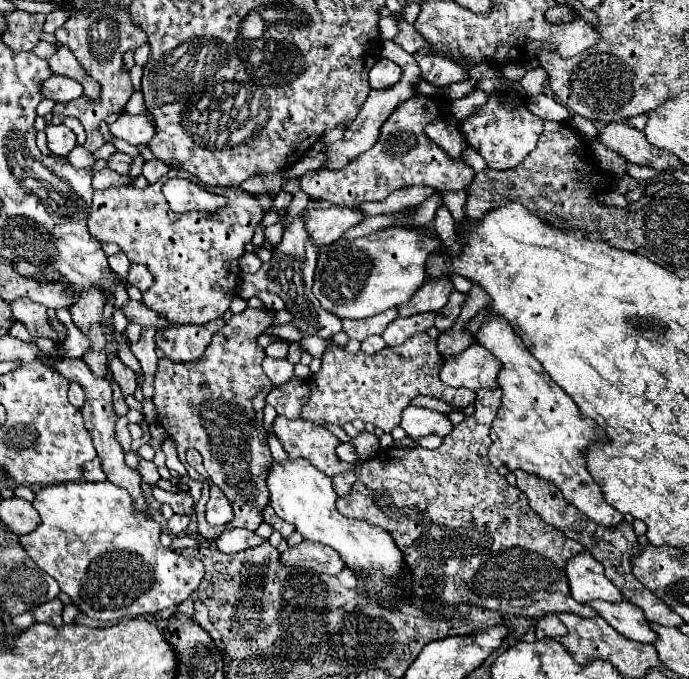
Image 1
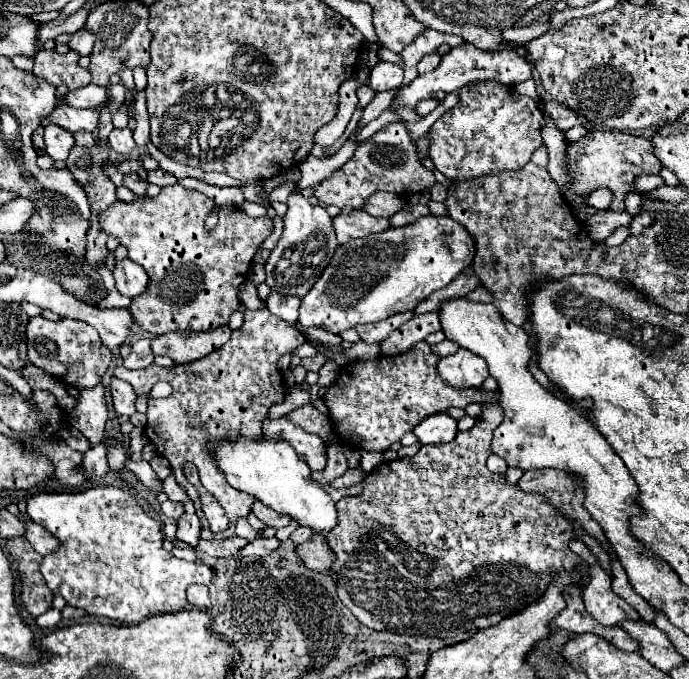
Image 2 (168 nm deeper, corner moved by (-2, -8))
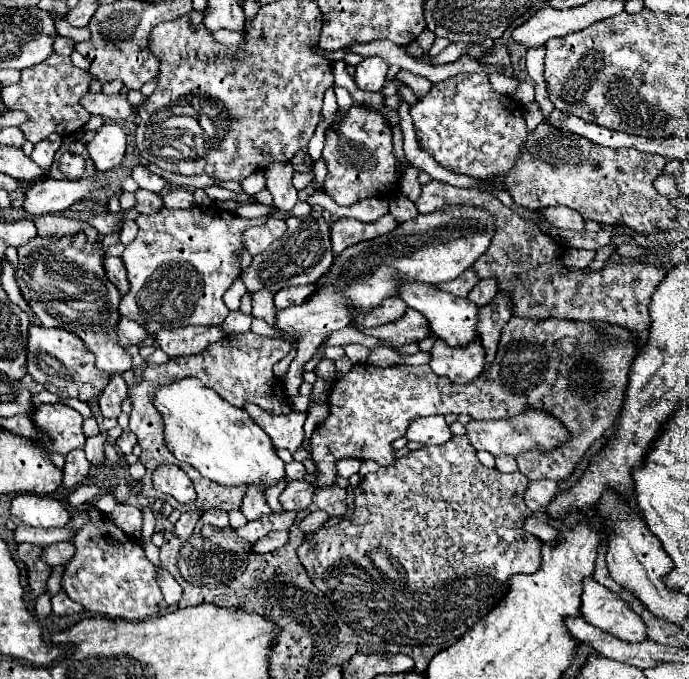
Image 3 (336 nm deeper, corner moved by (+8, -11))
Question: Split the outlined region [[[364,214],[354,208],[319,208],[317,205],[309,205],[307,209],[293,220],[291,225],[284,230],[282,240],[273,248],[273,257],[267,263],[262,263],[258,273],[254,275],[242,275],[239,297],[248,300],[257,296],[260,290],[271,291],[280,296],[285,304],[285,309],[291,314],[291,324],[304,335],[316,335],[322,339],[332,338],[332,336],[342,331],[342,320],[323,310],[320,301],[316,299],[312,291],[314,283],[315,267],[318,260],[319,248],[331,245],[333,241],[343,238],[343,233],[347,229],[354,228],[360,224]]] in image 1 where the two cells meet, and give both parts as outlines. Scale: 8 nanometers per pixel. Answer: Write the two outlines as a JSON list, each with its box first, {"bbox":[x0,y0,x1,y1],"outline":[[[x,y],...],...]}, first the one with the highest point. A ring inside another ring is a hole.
[{"bbox":[302,205,364,248],"outline":[[[309,205],[302,213],[306,232],[310,240],[317,248],[325,248],[333,241],[343,238],[347,229],[360,224],[364,214],[354,208],[319,208],[317,205]]]},{"bbox":[237,215,342,340],"outline":[[[302,215],[294,219],[283,233],[280,243],[272,249],[273,257],[271,260],[262,263],[258,273],[254,273],[250,277],[248,275],[241,276],[244,285],[240,285],[240,293],[237,293],[237,295],[248,300],[257,296],[260,290],[271,291],[283,299],[285,309],[291,314],[291,324],[300,333],[308,336],[316,335],[316,337],[330,340],[332,336],[342,331],[342,320],[338,316],[323,310],[320,301],[316,299],[312,291],[319,248],[314,246],[314,243],[310,240]]]}]

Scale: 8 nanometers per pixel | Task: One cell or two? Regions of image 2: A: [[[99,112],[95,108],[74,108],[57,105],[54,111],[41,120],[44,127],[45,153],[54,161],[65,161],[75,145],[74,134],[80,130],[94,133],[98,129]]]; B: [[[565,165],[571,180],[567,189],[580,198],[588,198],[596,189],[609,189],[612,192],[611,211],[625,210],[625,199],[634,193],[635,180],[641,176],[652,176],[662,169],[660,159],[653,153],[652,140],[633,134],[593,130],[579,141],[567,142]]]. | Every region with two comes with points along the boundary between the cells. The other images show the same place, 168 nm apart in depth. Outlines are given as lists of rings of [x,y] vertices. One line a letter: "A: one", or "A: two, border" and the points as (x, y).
A: two, border (44, 127), (47, 124), (57, 124), (72, 133)
B: one

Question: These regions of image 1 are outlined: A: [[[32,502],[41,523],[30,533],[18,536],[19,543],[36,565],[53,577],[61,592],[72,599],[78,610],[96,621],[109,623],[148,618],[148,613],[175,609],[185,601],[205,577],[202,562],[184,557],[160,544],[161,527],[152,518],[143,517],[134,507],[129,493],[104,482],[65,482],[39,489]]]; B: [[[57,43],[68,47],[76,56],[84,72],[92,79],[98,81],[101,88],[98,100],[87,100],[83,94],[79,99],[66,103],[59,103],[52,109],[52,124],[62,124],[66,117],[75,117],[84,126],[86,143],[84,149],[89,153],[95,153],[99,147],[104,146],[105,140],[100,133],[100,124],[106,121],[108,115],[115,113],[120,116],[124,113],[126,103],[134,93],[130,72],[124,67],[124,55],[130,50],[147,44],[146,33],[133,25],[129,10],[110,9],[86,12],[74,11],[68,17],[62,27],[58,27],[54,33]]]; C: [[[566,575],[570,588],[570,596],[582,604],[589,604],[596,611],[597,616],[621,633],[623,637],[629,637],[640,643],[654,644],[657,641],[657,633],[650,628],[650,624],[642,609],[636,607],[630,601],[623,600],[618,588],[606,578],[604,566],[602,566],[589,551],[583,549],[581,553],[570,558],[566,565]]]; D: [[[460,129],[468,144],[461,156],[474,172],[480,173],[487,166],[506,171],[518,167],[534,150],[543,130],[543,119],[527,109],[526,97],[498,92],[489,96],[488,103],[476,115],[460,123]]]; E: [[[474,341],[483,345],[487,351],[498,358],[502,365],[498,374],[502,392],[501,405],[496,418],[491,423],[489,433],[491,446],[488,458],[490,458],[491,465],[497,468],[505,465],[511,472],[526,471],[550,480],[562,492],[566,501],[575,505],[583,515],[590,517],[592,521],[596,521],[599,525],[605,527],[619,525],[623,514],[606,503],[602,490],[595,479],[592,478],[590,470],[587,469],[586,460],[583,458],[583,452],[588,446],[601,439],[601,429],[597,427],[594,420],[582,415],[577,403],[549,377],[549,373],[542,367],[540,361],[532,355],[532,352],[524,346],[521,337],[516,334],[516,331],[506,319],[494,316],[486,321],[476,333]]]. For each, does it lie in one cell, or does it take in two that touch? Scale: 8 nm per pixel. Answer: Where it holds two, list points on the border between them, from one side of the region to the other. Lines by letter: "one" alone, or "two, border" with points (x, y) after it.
A: one
B: one
C: two, border (623, 600), (593, 599), (588, 603)
D: two, border (468, 145), (478, 151), (487, 165)
E: one

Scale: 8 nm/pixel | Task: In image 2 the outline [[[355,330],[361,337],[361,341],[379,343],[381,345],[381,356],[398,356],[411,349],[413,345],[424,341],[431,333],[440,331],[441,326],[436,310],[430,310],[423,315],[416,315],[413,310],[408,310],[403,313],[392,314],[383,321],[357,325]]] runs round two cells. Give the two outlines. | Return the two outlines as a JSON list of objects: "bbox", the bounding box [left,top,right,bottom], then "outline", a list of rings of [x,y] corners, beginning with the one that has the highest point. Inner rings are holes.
[{"bbox":[355,310,414,343],"outline":[[[408,310],[403,313],[392,314],[392,316],[383,321],[357,325],[355,330],[361,337],[361,341],[365,341],[366,343],[381,343],[381,341],[390,336],[392,331],[400,328],[403,323],[406,323],[412,317],[414,317],[413,310]]]},{"bbox":[379,310,441,356],"outline":[[[430,310],[423,315],[416,315],[390,333],[387,339],[379,343],[381,356],[398,356],[413,345],[421,343],[431,333],[441,330],[439,315],[436,310]]]}]

